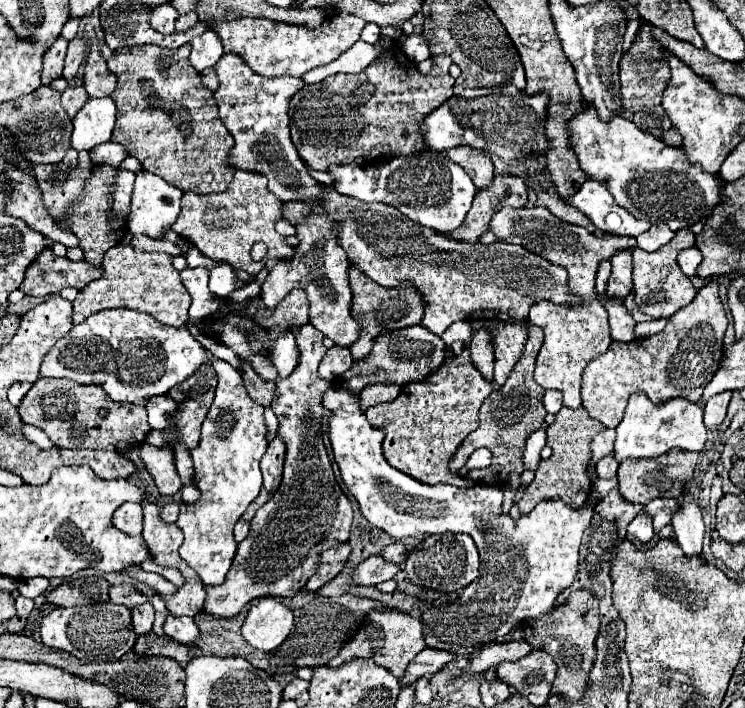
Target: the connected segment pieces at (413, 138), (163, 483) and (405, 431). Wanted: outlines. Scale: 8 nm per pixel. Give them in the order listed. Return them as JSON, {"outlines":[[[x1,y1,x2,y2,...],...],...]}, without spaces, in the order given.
{"outlines":[[[389,50,383,58,369,64,359,74,333,74,323,82,303,86,289,106,291,140,301,156,301,160,315,170,329,170,333,164,359,164,359,166,379,166,393,156,407,156,411,152,425,150,421,136,421,124,425,118,437,110,445,100,453,96,455,80,449,74,449,56,433,56,433,70,423,76,419,74,415,62,411,62,401,50]],[[145,442,141,446,141,460,145,464,145,470,153,476,157,490,163,496,175,496,181,490,181,480,177,476,173,462,173,450,153,448,151,444]],[[469,340,461,356,445,362,421,382,405,384,395,402,385,402,371,406,365,416,369,424,385,432,383,454,387,462,413,476,423,484,453,484,453,486,473,486,475,482,461,480,447,466,449,458,463,442,463,438,473,432,479,424,479,408,483,400,493,392,491,384,477,372,469,358]]]}

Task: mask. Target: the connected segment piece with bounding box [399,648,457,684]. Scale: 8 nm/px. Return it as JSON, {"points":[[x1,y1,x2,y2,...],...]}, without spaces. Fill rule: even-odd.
{"points":[[425,648,413,658,413,664,409,664,407,672,403,674,403,678,399,678,399,682,413,684,421,676,431,678,435,672,439,672,445,664,449,664,455,658,457,658,457,654,453,654,453,652,441,652,439,648]]}

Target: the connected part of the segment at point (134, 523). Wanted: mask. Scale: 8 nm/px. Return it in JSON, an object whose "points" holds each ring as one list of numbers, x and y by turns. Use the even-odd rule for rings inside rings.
{"points":[[121,504,113,514,113,524,129,536,141,536,143,528,143,510,141,504]]}

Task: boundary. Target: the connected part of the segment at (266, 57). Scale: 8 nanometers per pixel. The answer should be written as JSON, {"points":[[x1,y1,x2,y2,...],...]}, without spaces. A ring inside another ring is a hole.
{"points":[[341,12,337,16,329,16,319,28,279,24,279,22,273,22,273,20,265,20,265,18,237,18,233,22,217,22,211,28,219,34,225,52,237,52,253,68,253,72,267,76,267,78,273,78,273,76,303,76,305,72,309,72,317,66,325,66,325,64,333,62,335,58,339,58,345,50,349,50,359,40,361,18]]}

